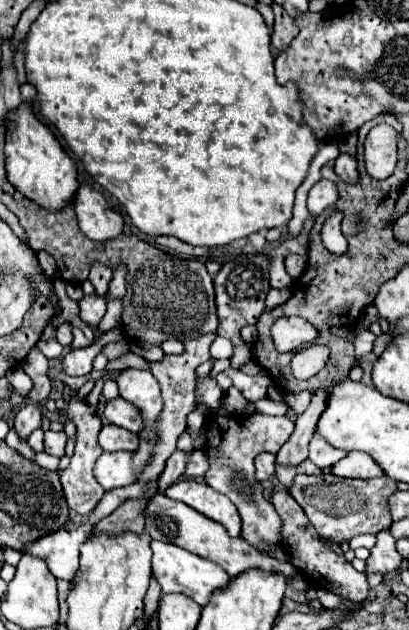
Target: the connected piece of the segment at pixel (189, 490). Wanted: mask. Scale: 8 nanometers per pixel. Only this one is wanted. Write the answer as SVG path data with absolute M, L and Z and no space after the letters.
M181 479L167 489L167 497L181 501L201 515L221 523L231 537L241 535L241 517L237 507L225 495L213 491L209 485L195 479Z

